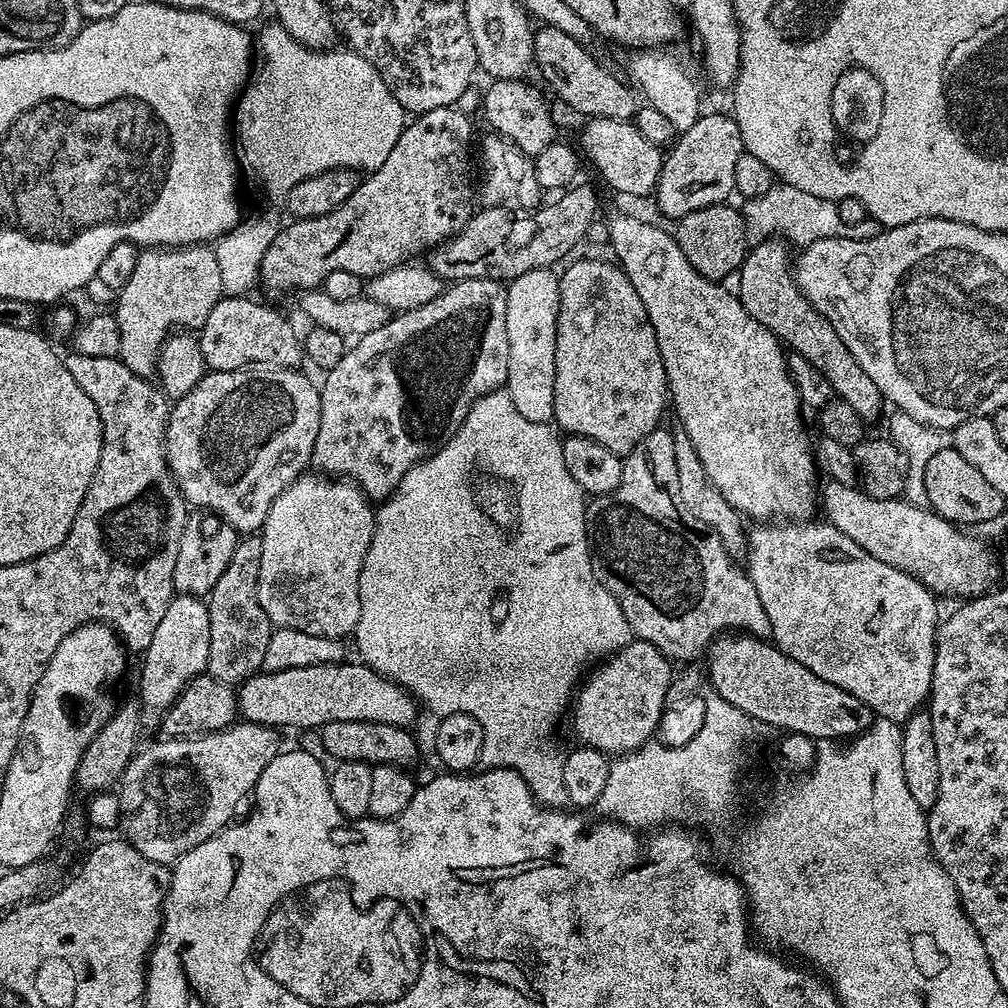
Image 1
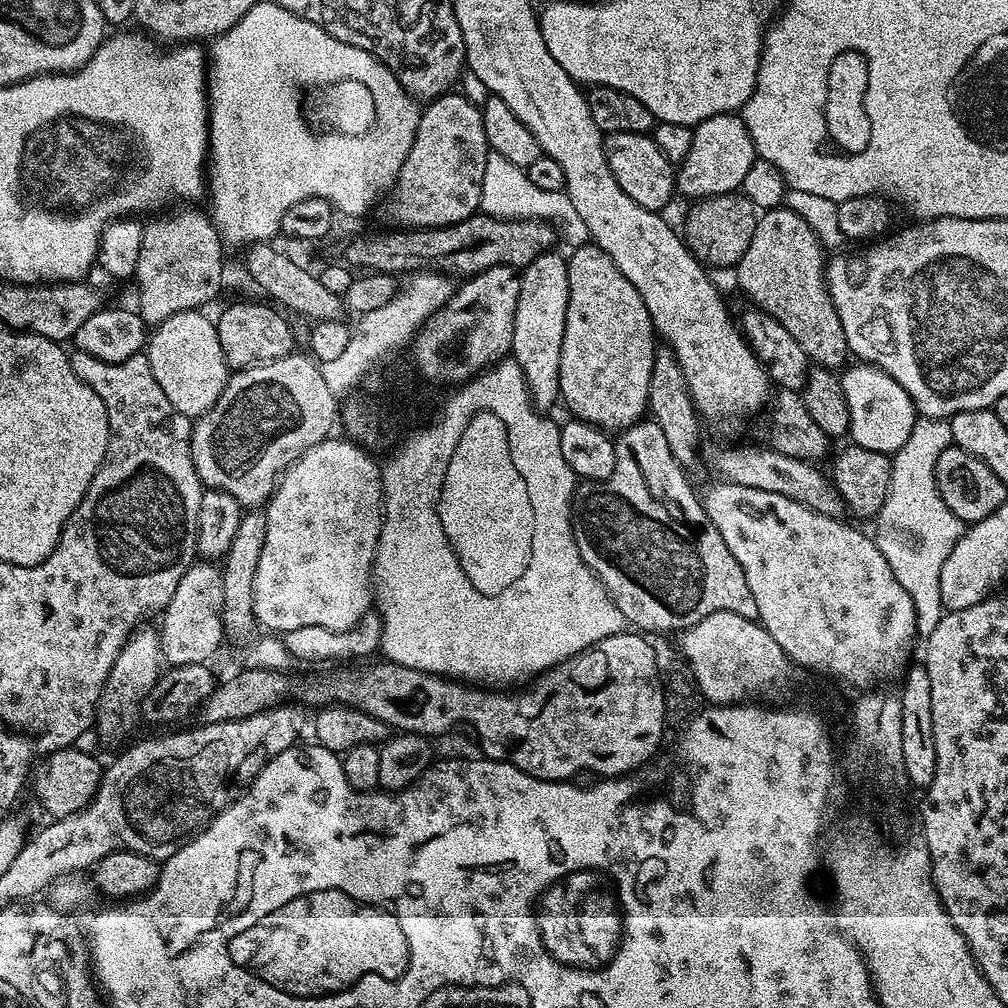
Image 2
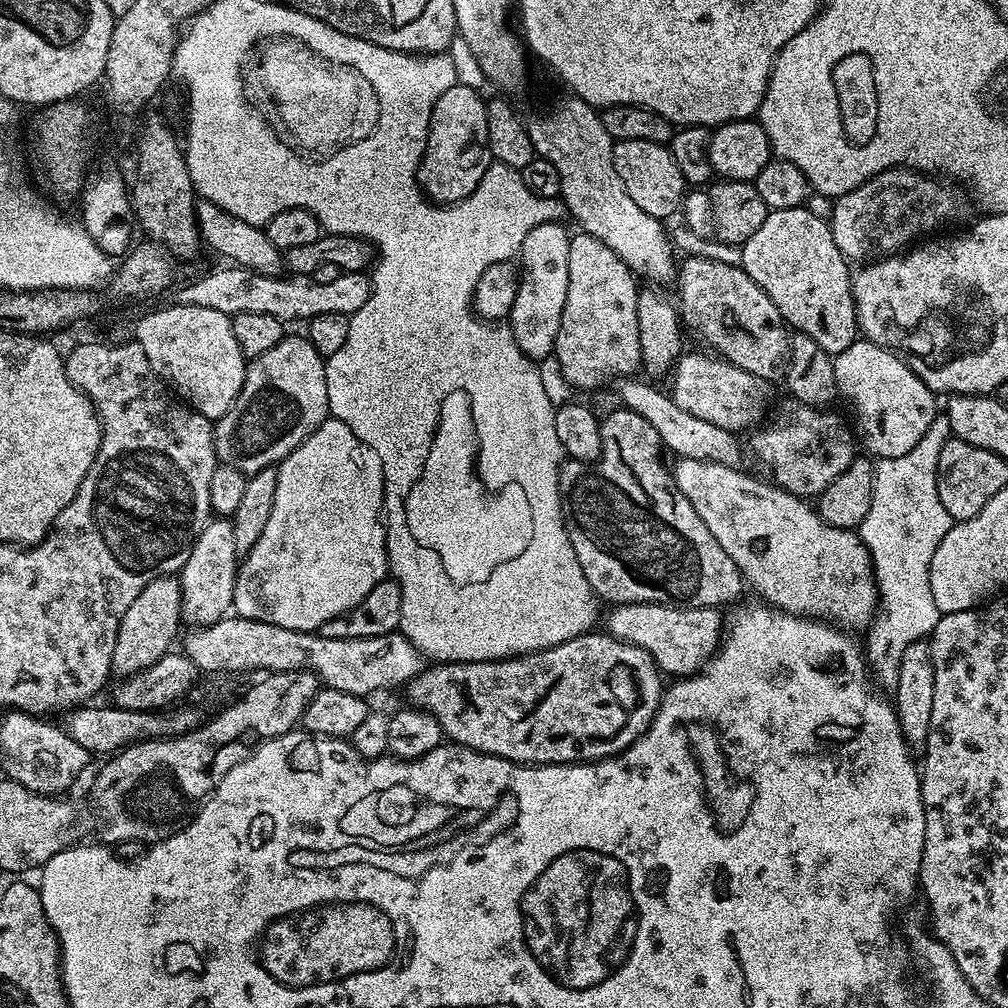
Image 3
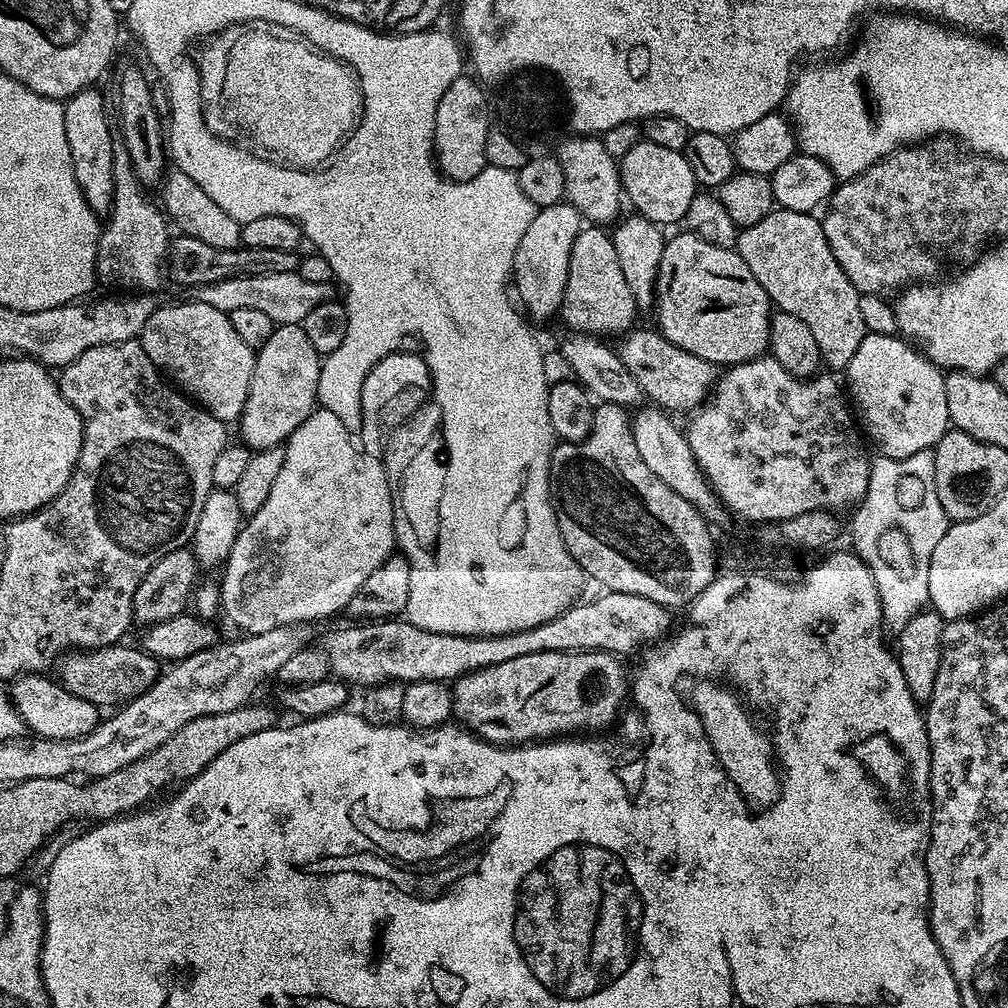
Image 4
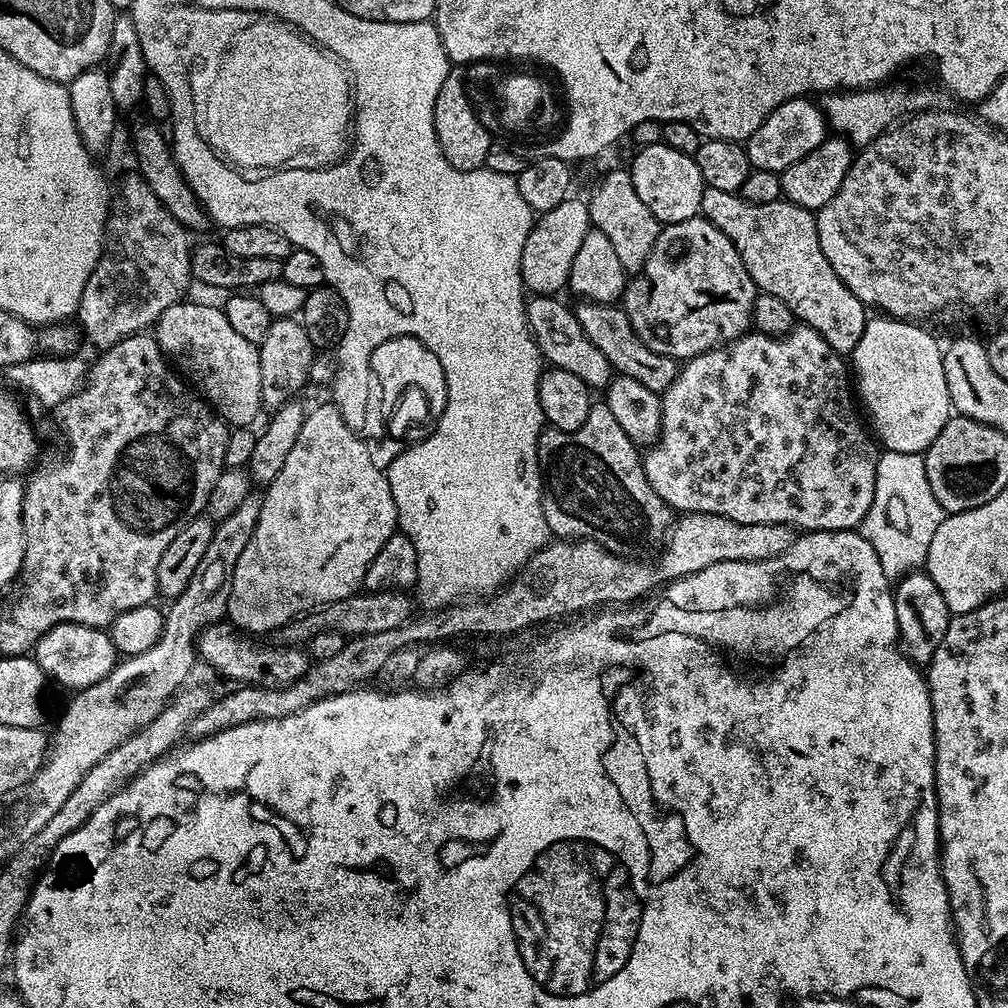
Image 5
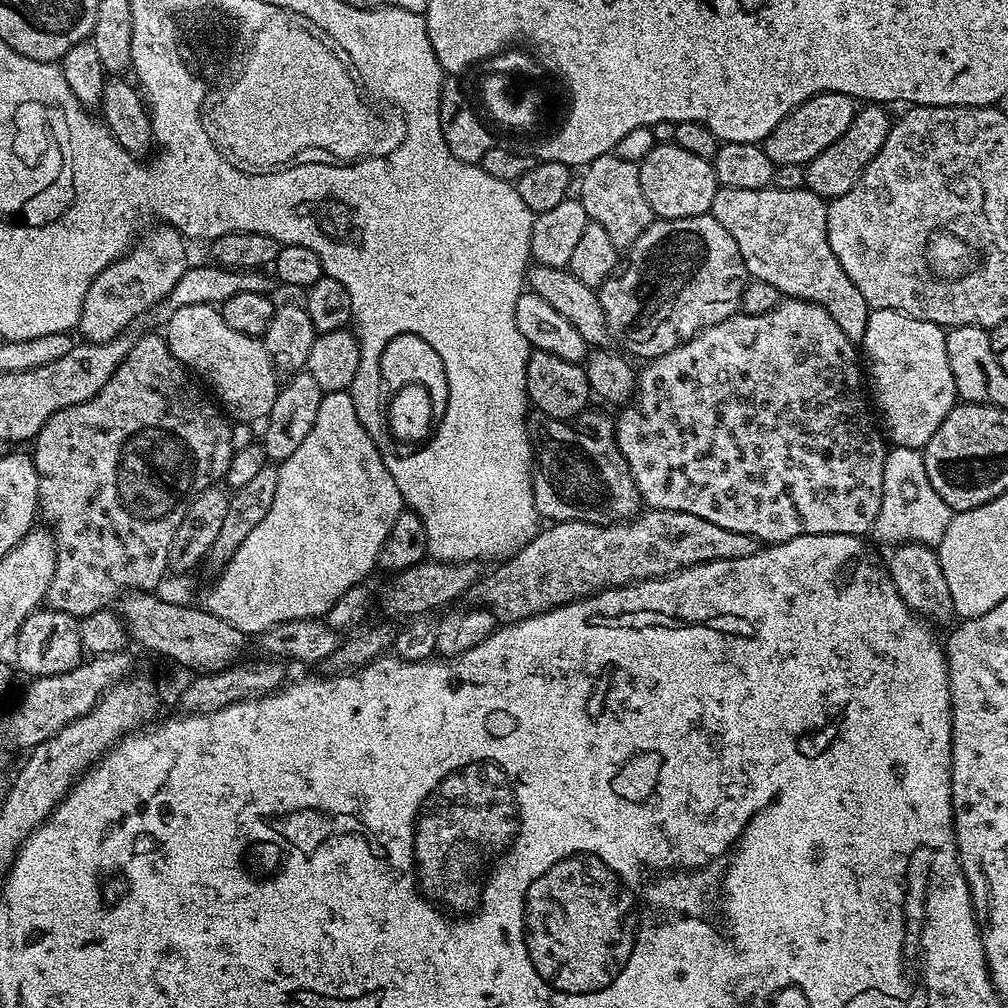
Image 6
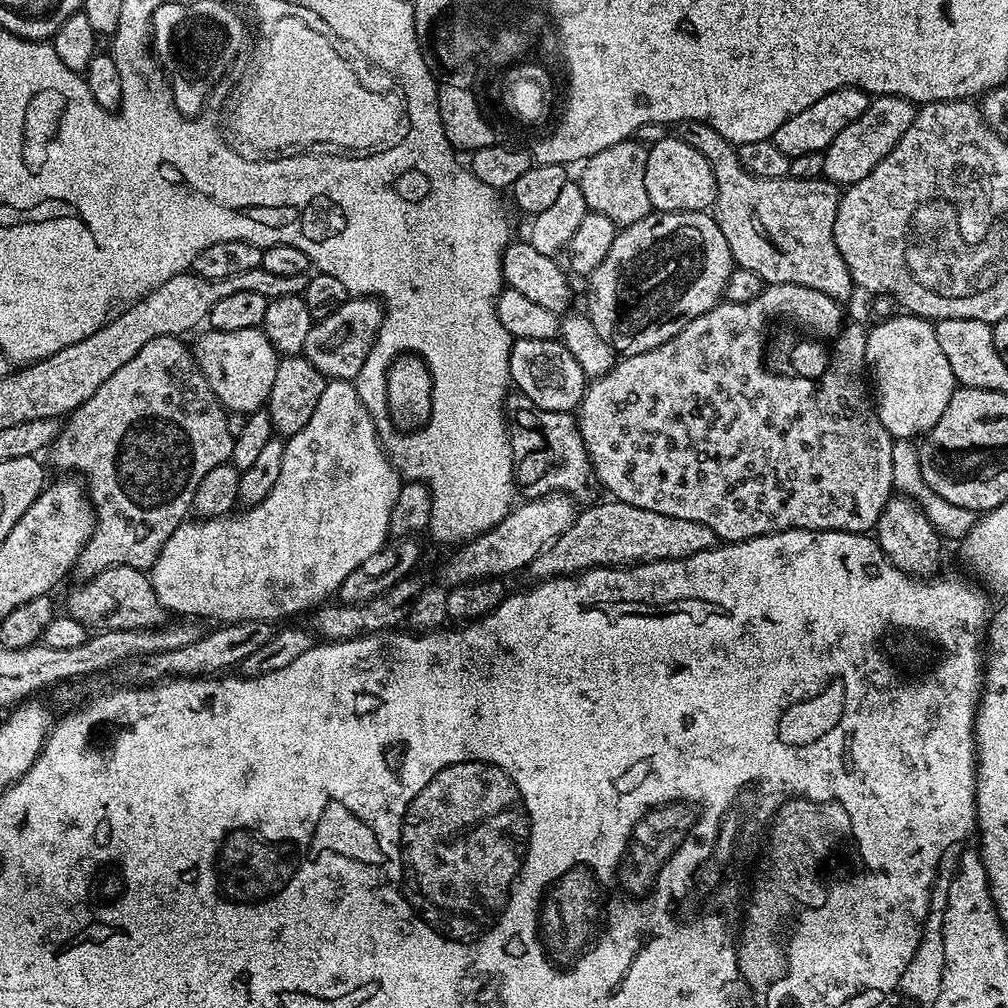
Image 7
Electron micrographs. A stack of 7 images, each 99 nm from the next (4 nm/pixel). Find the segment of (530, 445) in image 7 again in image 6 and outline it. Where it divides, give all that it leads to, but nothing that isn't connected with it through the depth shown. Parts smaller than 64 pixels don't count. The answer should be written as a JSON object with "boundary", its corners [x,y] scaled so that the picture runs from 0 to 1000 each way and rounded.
{"boundary":[[[580,407],[568,417],[551,417],[545,413],[528,411],[523,414],[524,436],[528,438],[528,489],[530,490],[530,502],[537,513],[541,512],[541,517],[557,520],[558,518],[589,518],[590,520],[613,520],[616,516],[626,516],[637,508],[637,497],[635,487],[629,482],[625,466],[621,462],[621,454],[613,446],[611,438],[611,422],[608,414],[602,413],[599,409],[587,409]]]}

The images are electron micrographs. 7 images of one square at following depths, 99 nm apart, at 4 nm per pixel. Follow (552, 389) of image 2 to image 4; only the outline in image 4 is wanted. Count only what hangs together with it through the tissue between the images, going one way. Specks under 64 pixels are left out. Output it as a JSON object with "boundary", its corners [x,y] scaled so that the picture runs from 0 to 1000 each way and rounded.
{"boundary":[[[563,200],[533,208],[526,224],[522,224],[522,232],[518,232],[518,240],[514,240],[514,248],[510,252],[508,269],[511,293],[514,298],[516,293],[515,301],[518,306],[520,301],[519,309],[525,314],[544,317],[555,311],[565,268],[565,244],[569,244],[569,236],[573,236],[576,225],[575,209]]]}

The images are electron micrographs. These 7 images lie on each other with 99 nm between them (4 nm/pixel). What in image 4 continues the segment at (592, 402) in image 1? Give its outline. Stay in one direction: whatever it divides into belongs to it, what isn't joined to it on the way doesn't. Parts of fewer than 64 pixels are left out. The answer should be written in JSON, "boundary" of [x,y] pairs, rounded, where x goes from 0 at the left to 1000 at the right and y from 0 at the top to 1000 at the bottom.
{"boundary":[[[595,224],[576,225],[573,236],[569,236],[569,244],[565,244],[565,268],[554,311],[555,316],[560,316],[567,329],[618,331],[628,324],[627,316],[631,313],[633,307],[629,292],[625,292],[621,284],[606,233]]]}

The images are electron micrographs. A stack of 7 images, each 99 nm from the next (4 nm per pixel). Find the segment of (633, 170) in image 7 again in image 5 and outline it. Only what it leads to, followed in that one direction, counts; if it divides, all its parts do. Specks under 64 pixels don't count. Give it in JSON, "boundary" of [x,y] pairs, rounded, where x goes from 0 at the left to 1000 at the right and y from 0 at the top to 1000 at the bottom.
{"boundary":[[[611,167],[603,171],[591,183],[587,195],[581,198],[585,208],[588,226],[597,228],[601,236],[607,241],[613,257],[617,260],[620,271],[630,272],[641,260],[645,248],[649,248],[649,240],[653,236],[657,225],[653,216],[645,212],[645,207],[633,196],[629,188],[626,170]]]}

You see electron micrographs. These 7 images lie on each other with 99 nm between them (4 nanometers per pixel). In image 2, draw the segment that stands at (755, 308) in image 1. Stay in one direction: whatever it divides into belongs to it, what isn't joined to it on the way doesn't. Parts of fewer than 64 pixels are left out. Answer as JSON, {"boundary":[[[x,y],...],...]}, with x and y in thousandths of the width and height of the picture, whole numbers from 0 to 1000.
{"boundary":[[[764,206],[751,217],[748,236],[744,236],[744,244],[740,244],[728,273],[735,288],[746,297],[743,299],[776,319],[809,364],[833,367],[842,360],[839,331],[821,291],[819,247],[788,207]]]}

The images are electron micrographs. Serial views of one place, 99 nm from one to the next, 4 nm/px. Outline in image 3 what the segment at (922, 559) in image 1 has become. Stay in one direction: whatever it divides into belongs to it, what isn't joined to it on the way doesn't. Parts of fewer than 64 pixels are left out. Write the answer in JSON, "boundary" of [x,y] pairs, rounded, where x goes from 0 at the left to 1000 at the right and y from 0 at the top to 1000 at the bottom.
{"boundary":[[[639,375],[616,376],[613,381],[615,384],[614,400],[629,411],[637,411],[637,415],[641,415],[641,419],[645,419],[645,423],[653,427],[656,441],[662,447],[664,444],[669,450],[668,453],[712,458],[725,464],[735,459],[733,457],[734,440],[730,438],[733,436],[727,430],[716,427],[716,423],[708,423],[704,419],[699,419],[696,415],[688,415],[688,411],[681,411],[681,407],[677,407],[677,403],[670,401],[662,388],[654,389],[647,381],[650,380]]]}

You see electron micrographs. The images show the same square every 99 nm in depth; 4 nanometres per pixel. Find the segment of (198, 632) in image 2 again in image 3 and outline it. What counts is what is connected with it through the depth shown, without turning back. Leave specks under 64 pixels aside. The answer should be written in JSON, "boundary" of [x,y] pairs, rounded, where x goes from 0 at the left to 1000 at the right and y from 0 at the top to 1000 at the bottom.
{"boundary":[[[207,515],[188,546],[188,554],[185,554],[177,568],[181,589],[179,609],[184,620],[203,623],[222,614],[231,606],[230,594],[235,563],[236,549],[232,542],[229,515]]]}

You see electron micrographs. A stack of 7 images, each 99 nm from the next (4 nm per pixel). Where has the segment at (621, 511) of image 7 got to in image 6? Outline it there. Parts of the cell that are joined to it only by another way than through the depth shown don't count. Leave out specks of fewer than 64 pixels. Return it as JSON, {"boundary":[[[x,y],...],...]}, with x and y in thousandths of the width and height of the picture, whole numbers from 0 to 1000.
{"boundary":[[[649,504],[640,507],[638,510],[626,515],[616,516],[613,520],[590,520],[589,518],[558,518],[557,520],[548,518],[543,521],[544,525],[533,527],[531,534],[525,539],[517,542],[507,552],[497,555],[496,560],[488,568],[472,575],[470,581],[466,581],[462,595],[465,600],[479,601],[484,603],[493,616],[500,619],[509,619],[515,615],[521,615],[527,611],[533,611],[539,607],[545,607],[547,603],[553,603],[559,599],[564,599],[570,595],[577,595],[580,591],[588,591],[591,587],[596,587],[602,583],[616,583],[622,579],[631,579],[634,575],[656,575],[659,571],[669,571],[673,567],[680,567],[683,563],[688,563],[700,558],[709,556],[727,556],[728,554],[744,554],[744,550],[752,547],[752,537],[744,530],[732,530],[728,526],[716,526],[716,522],[708,522],[708,518],[700,518],[700,514],[692,514],[692,510],[681,510],[680,508],[670,508],[669,506],[657,506]]]}

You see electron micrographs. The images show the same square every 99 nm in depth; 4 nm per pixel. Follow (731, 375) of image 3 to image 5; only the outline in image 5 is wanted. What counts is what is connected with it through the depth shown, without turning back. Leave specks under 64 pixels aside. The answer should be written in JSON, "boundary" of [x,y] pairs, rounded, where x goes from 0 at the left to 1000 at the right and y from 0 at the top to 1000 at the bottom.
{"boundary":[[[575,298],[570,303],[569,309],[573,315],[573,323],[577,323],[577,328],[597,351],[601,351],[601,359],[612,369],[625,375],[633,375],[637,383],[649,387],[653,391],[669,379],[673,368],[672,358],[666,357],[661,351],[653,351],[633,335],[633,331],[627,329],[625,319],[621,315],[618,305],[610,301],[591,302],[588,298]]]}

